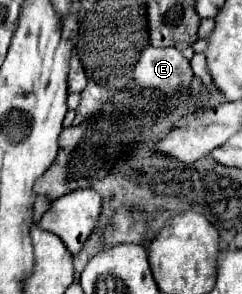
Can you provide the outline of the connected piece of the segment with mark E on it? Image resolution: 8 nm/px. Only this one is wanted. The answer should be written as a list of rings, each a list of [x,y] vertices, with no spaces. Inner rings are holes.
[[[149,46],[139,58],[133,78],[147,90],[159,90],[165,96],[173,96],[177,92],[189,90],[193,70],[181,50],[173,46]]]

